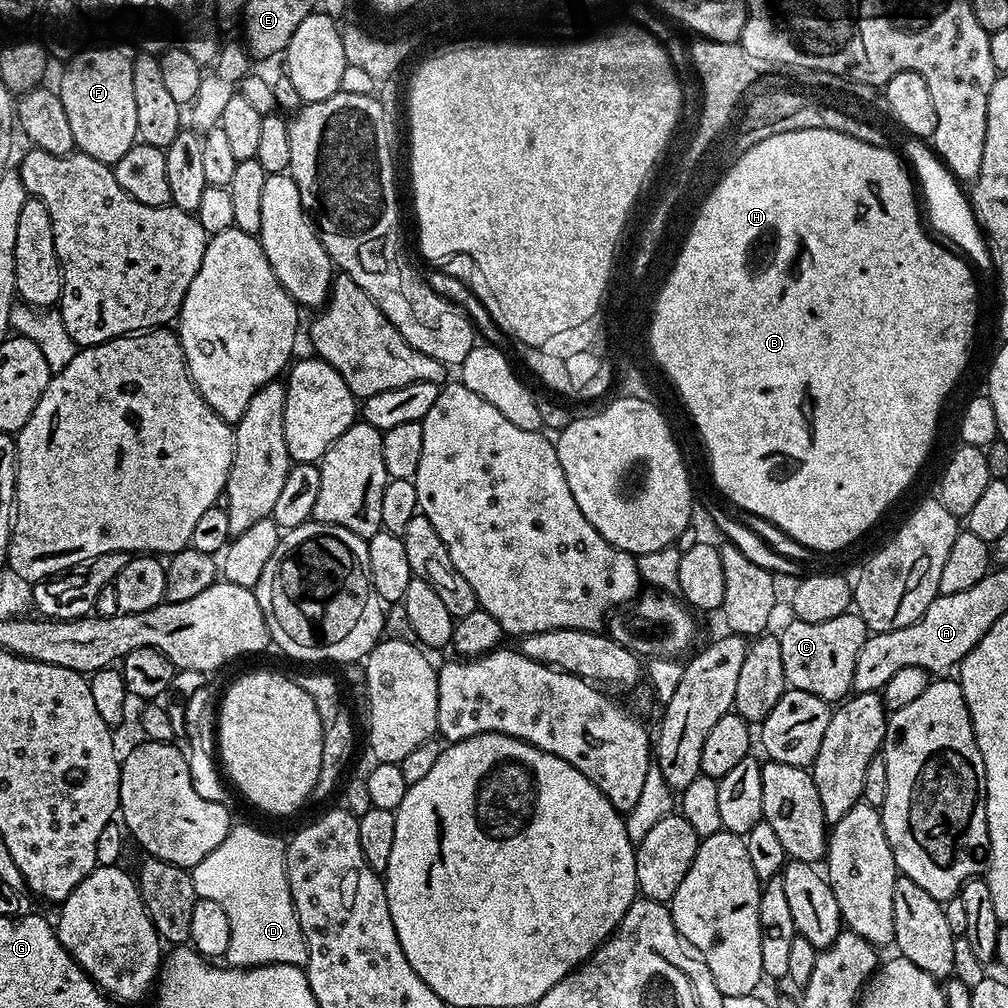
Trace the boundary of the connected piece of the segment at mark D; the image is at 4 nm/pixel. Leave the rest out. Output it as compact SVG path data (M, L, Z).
M237 823L228 831L226 838L202 862L198 862L190 871L194 890L201 900L218 902L230 922L230 946L226 957L233 968L256 968L260 964L298 964L308 963L308 951L300 923L296 917L296 907L290 894L288 875L284 865L286 844L282 839L263 832L260 828L251 828L248 824Z

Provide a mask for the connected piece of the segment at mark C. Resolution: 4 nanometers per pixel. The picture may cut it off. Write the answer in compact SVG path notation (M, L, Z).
M849 610L830 622L802 622L795 618L778 632L782 646L782 670L789 689L840 702L853 691L854 666L870 629L855 611Z

